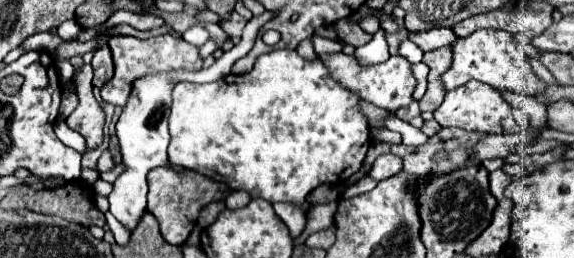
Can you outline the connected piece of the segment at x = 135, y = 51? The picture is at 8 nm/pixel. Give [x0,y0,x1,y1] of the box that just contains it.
[101,35,203,107]

